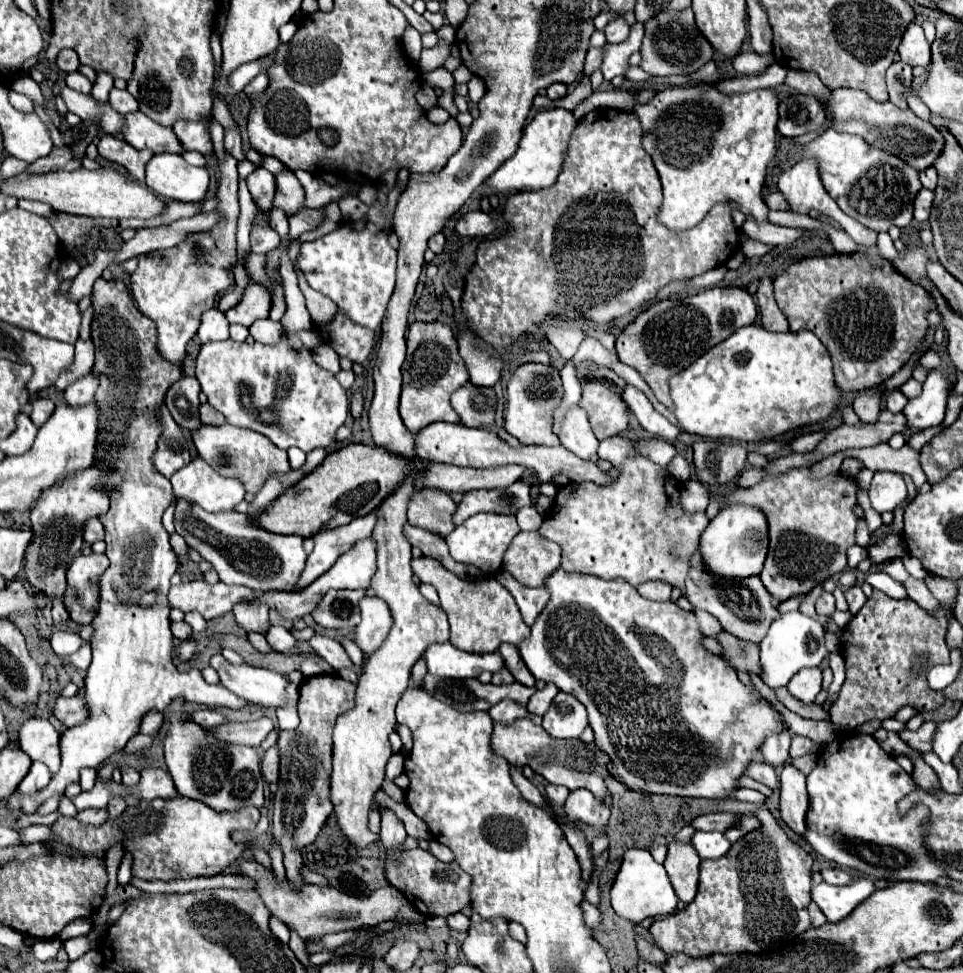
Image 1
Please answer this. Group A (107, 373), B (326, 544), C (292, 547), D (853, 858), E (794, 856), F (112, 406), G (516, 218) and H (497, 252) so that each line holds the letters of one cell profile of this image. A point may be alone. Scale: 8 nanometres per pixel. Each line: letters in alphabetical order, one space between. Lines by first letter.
A F
B
C
D
E
G H

